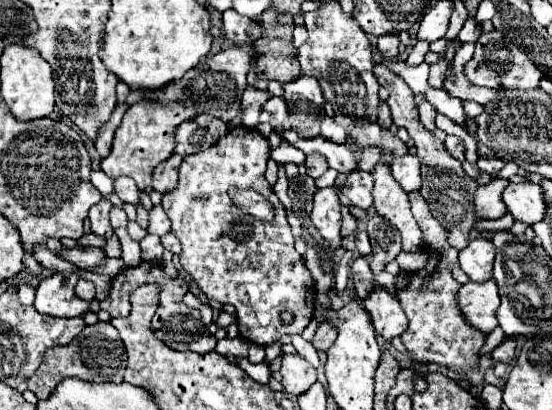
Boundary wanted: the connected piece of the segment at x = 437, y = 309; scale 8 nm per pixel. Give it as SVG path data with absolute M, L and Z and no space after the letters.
M418 191L410 193L410 205L424 233L424 249L432 255L428 259L428 265L422 271L412 275L412 283L408 285L408 289L398 293L400 305L410 321L408 331L402 335L402 343L418 359L428 359L432 363L446 365L458 373L464 373L480 361L478 351L484 345L486 337L474 327L470 327L456 307L454 297L456 297L460 283L454 281L452 269L458 267L458 251L448 245L444 227L440 227L440 223L430 215L428 203L422 199Z

